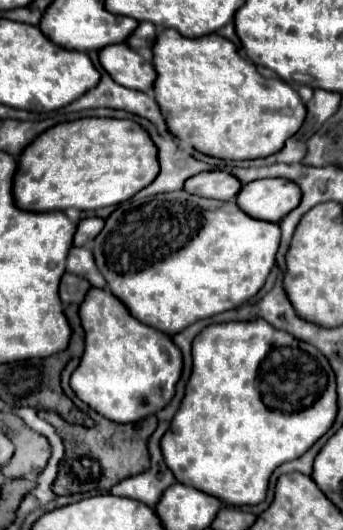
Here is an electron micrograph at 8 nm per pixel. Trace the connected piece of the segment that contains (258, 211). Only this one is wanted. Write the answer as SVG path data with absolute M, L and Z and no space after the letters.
M285 178L253 180L241 186L237 194L237 204L251 218L279 222L301 202L301 190L297 184Z

